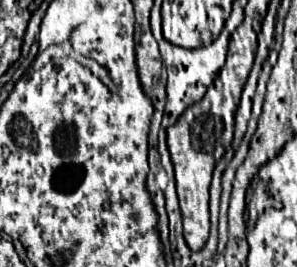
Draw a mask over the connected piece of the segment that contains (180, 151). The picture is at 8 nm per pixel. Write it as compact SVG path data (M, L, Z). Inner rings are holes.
M242 23L231 35L225 68L221 69L214 85L208 88L205 98L189 106L189 110L185 110L185 114L181 114L181 118L167 130L167 146L175 166L176 192L181 204L182 222L185 228L183 236L191 250L201 250L209 238L211 174L233 140L235 110L239 106L241 90L245 86L249 70L252 69L256 49L257 33L253 28ZM211 116L213 116L213 124L211 124Z

